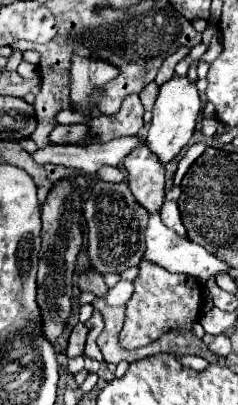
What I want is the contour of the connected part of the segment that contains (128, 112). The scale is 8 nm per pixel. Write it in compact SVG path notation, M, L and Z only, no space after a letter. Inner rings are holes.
M130 95L124 99L124 105L116 115L100 115L90 121L90 127L92 133L96 133L102 141L110 141L122 135L136 135L142 127L142 115L144 107L140 103L140 97Z

